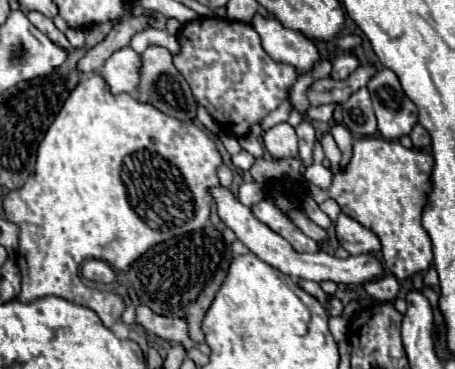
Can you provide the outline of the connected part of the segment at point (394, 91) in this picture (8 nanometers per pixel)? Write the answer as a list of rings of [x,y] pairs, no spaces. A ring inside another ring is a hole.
[[[381,69],[375,79],[367,85],[373,109],[377,115],[377,127],[383,139],[397,141],[409,135],[417,123],[417,107],[403,93],[397,75],[391,69]]]

